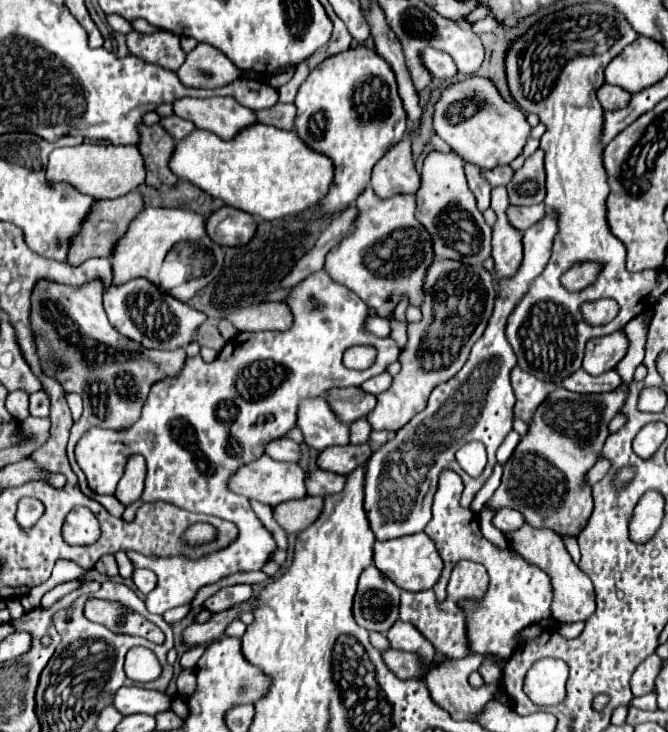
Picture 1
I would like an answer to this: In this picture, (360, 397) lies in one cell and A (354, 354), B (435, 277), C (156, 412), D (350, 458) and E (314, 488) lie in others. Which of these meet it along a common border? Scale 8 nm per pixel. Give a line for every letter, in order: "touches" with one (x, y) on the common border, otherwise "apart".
A: apart
B: touches (374, 406)
C: touches (341, 387)
D: apart
E: apart

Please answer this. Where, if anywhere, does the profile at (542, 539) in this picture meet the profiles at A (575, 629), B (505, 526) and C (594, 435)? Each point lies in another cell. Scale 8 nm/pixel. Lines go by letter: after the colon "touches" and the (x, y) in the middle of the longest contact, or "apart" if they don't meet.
A: touches (570, 622)
B: touches (515, 529)
C: touches (543, 527)

